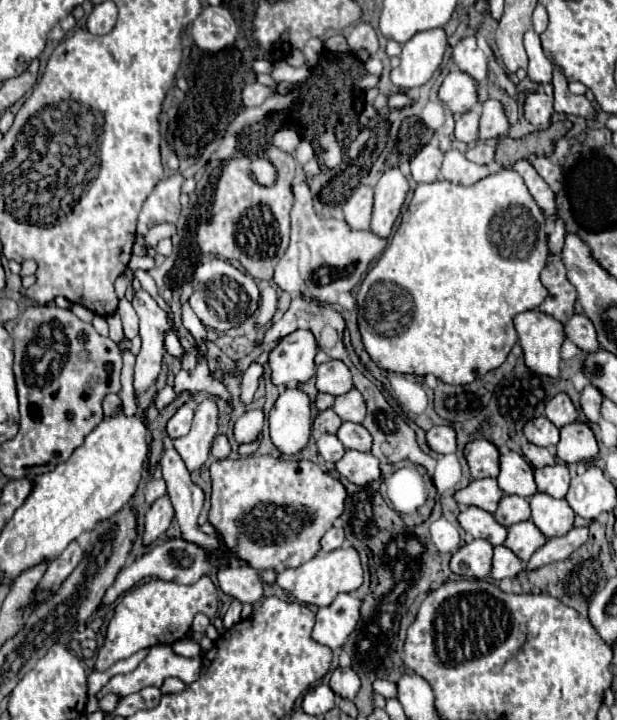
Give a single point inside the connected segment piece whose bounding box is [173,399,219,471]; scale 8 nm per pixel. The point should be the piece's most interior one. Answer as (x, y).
(194, 448)

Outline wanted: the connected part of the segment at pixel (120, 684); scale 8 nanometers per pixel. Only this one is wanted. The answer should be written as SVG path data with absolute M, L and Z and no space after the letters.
M153 645L149 655L139 663L139 667L127 675L115 675L111 681L95 695L103 699L107 693L119 693L119 697L127 697L131 693L139 693L143 687L161 687L167 677L177 677L185 685L191 685L199 679L201 657L183 657L173 651L171 645Z

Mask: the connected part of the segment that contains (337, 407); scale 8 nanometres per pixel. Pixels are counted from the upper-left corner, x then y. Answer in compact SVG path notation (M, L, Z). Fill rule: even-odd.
M351 389L339 397L335 397L333 411L341 421L351 421L351 423L363 423L365 417L365 401L357 389Z

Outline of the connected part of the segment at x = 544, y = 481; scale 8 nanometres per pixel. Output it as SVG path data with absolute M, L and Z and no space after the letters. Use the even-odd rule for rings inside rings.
M563 463L541 467L541 469L535 469L533 473L535 473L535 483L537 483L539 493L547 493L555 499L563 499L567 495L571 475Z

